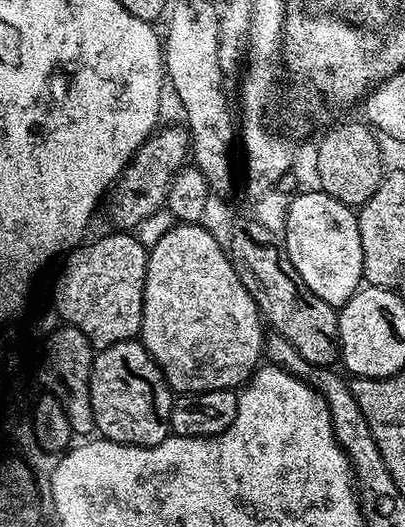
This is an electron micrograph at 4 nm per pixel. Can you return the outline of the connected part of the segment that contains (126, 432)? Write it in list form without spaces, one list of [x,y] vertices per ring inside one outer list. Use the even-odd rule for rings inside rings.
[[[138,339],[122,340],[106,345],[98,353],[93,381],[95,425],[108,440],[148,448],[172,435],[172,385],[169,383],[168,373],[161,364],[159,369],[159,364],[151,357],[150,350],[139,343]]]

